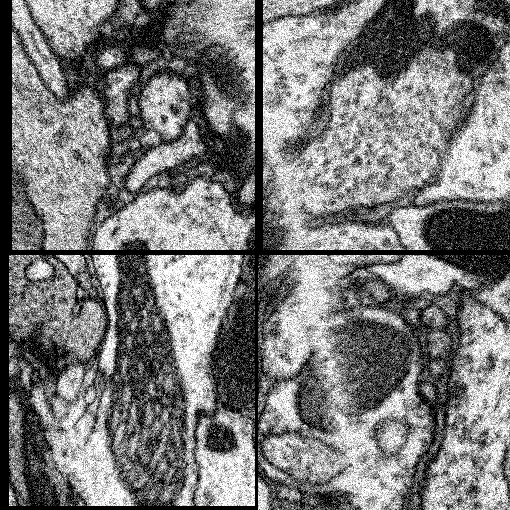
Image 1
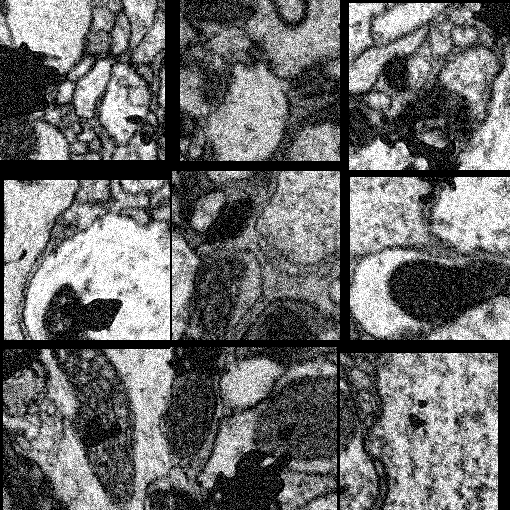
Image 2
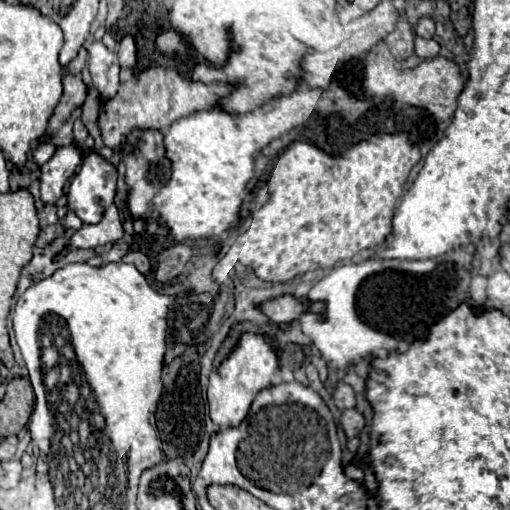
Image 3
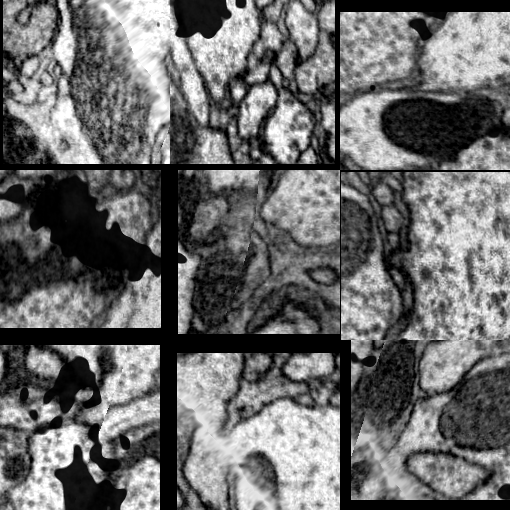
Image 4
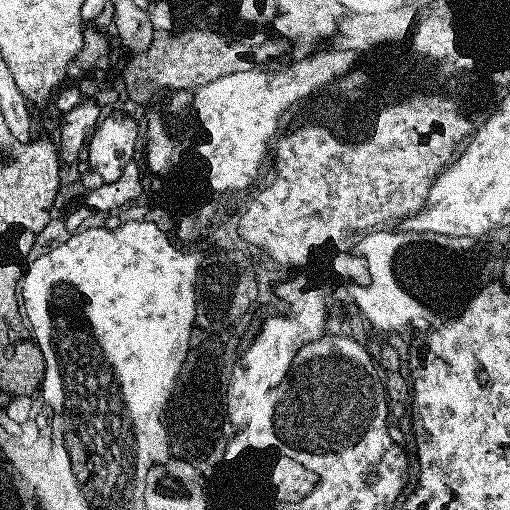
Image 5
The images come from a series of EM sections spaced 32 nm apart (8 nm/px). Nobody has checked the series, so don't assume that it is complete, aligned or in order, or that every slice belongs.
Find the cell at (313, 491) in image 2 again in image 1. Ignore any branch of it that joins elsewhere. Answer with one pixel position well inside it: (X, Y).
(306, 460)

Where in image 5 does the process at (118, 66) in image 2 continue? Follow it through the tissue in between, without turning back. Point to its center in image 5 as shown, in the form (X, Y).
(112, 147)

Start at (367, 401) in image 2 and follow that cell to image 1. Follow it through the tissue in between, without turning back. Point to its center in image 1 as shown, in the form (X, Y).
(440, 344)

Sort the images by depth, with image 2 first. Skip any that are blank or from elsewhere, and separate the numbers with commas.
2, 4, 3, 5, 1

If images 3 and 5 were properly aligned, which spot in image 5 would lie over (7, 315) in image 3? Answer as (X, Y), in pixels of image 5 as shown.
(16, 282)

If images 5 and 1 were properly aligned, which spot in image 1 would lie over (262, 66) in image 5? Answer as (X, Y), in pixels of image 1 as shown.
(317, 11)

